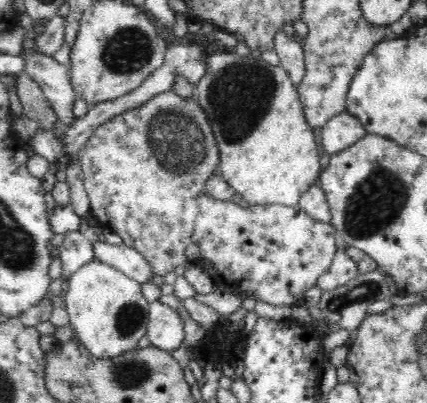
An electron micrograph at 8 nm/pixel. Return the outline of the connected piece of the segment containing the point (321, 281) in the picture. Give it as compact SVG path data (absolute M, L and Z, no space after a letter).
M339 242L339 247L333 256L331 265L325 273L322 273L317 280L317 287L322 291L335 289L336 286L345 285L358 273L357 264L345 253L347 245Z

